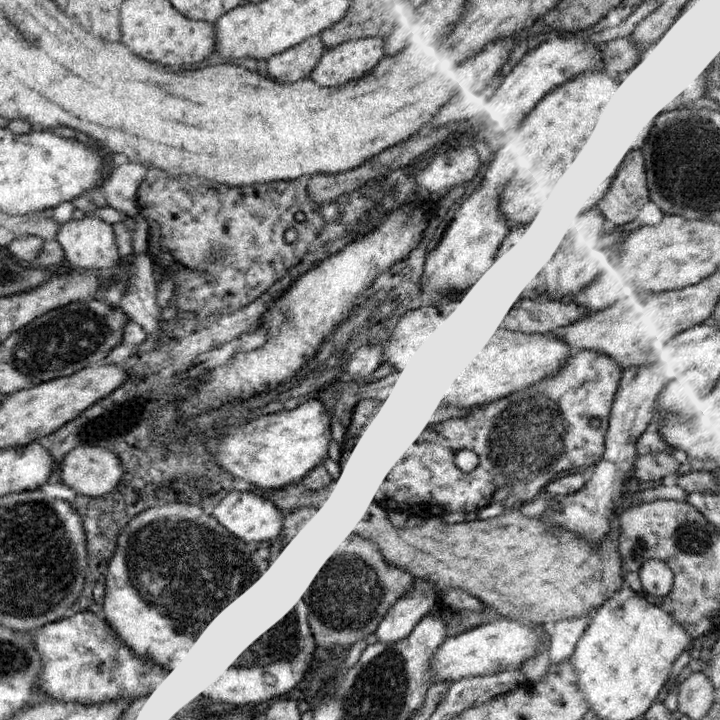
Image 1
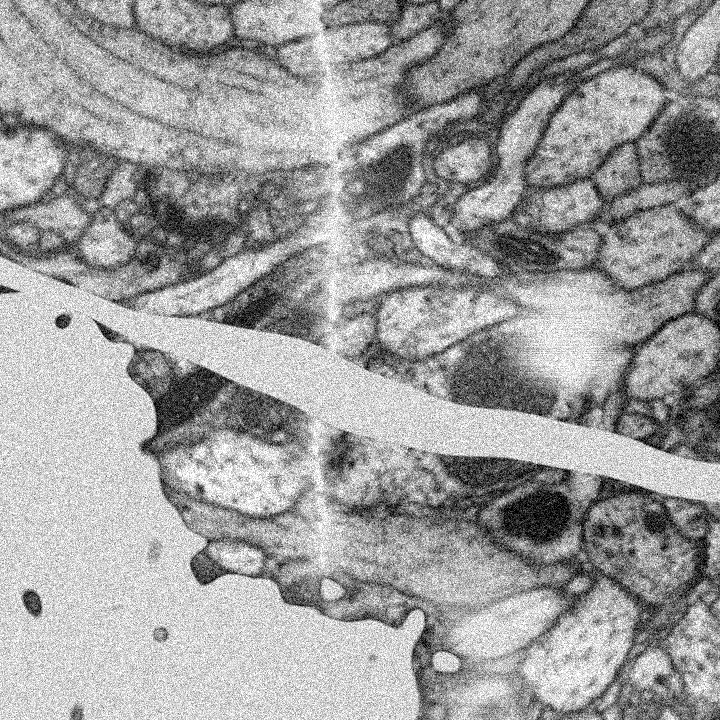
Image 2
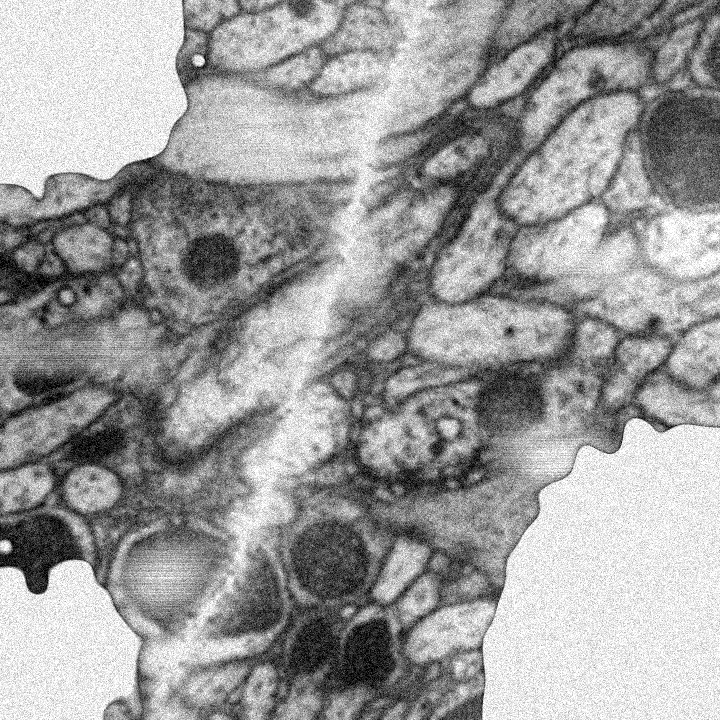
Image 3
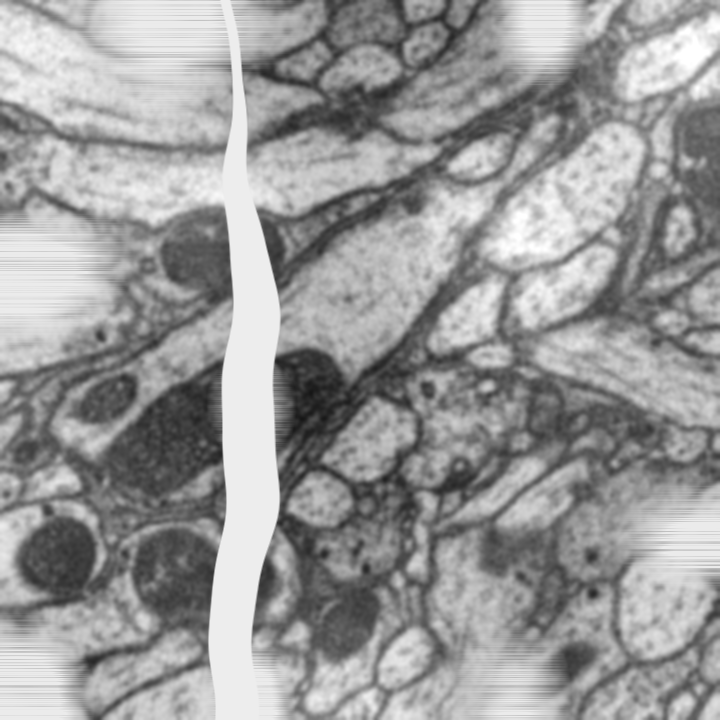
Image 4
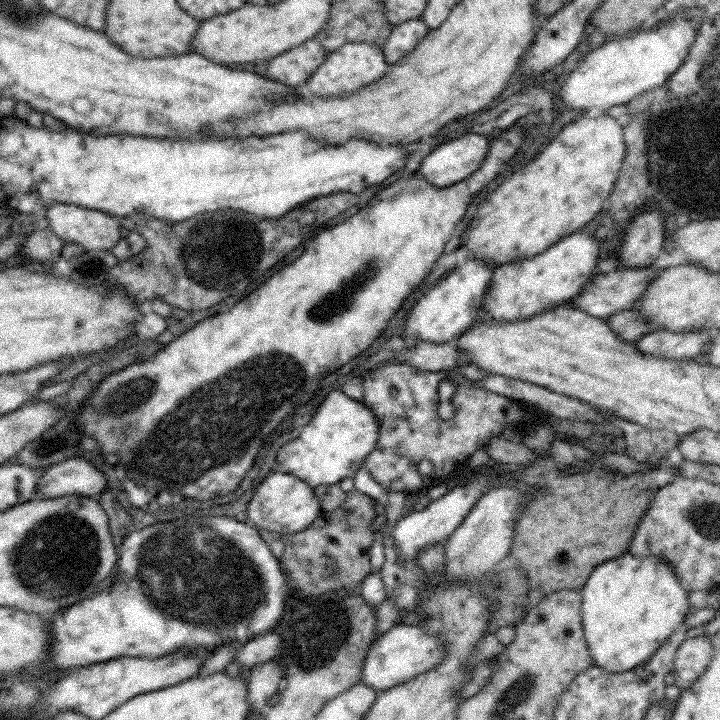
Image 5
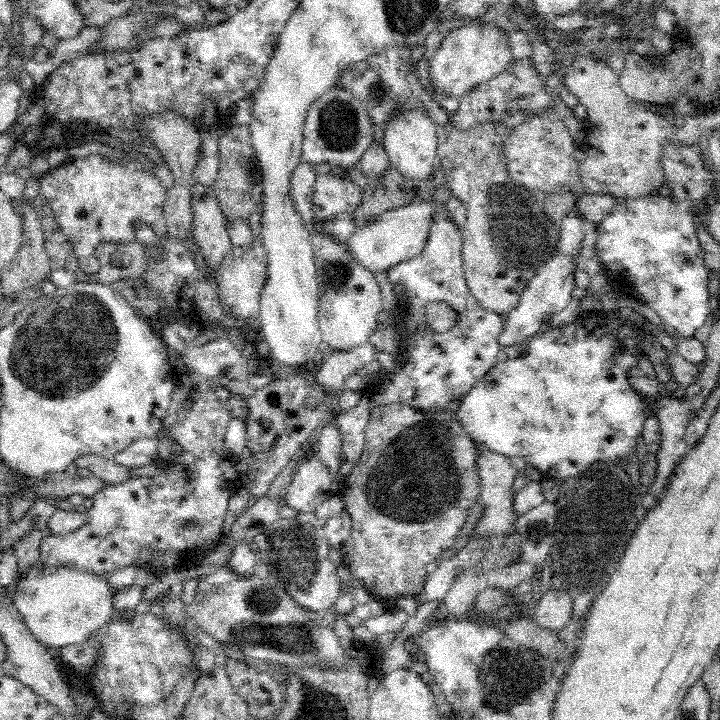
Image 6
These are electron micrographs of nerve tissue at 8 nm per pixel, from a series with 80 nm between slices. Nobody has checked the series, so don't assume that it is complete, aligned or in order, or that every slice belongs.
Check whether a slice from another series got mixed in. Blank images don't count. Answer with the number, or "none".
6

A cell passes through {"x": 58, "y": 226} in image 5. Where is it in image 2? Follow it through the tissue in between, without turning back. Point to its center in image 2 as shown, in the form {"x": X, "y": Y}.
{"x": 104, "y": 244}

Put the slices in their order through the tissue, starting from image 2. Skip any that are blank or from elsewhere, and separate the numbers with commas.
2, 1, 3, 5, 4

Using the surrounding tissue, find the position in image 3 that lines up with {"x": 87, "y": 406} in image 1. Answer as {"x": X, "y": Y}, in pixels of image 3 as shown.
{"x": 95, "y": 423}

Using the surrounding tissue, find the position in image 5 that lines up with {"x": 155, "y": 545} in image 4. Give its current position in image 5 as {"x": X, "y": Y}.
{"x": 169, "y": 545}

